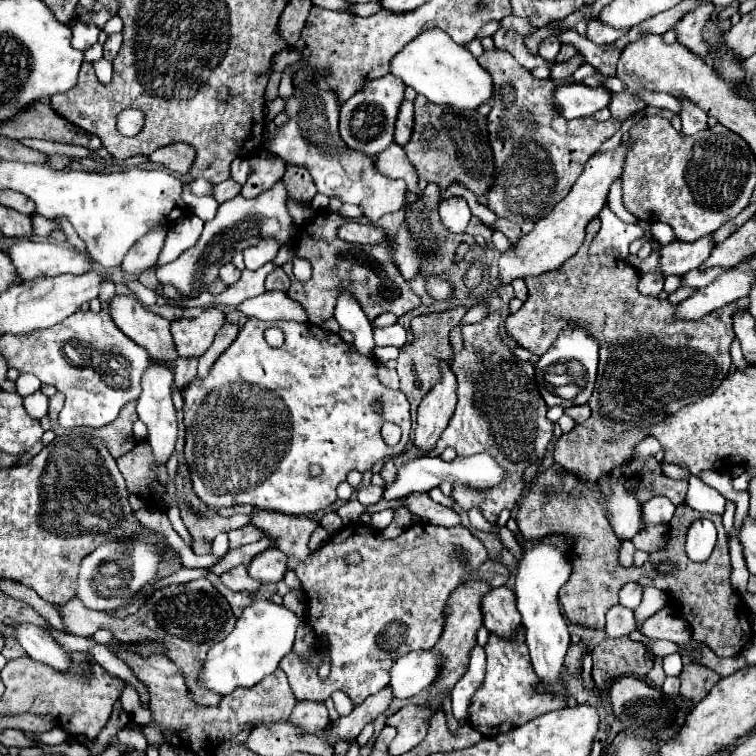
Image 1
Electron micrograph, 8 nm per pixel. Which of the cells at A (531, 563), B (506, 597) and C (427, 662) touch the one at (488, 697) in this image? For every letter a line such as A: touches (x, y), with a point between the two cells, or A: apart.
A: touches (529, 655)
B: touches (507, 639)
C: apart

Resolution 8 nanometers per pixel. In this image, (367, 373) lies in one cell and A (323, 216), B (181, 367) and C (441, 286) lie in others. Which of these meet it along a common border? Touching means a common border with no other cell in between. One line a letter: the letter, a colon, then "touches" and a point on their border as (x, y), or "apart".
A: touches (315, 323)
B: touches (187, 383)
C: apart

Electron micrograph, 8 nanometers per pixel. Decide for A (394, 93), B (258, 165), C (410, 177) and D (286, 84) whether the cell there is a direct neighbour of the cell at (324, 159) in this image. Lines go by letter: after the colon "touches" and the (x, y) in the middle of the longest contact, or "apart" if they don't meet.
A: touches (344, 141)
B: touches (282, 159)
C: touches (387, 175)
D: touches (292, 93)

